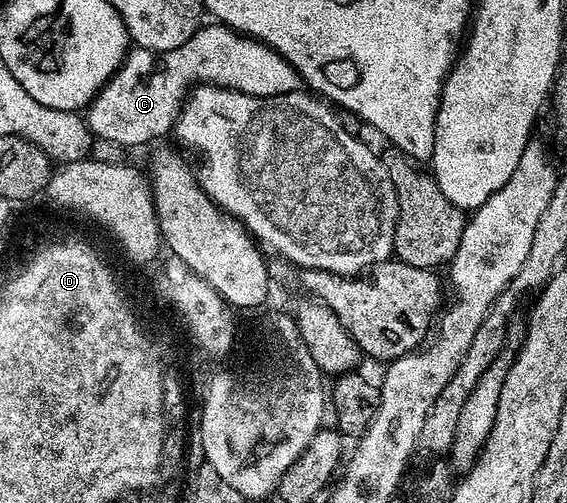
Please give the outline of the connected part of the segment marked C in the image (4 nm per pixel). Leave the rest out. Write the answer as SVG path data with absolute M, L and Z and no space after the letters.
M207 24L199 25L198 30L184 44L180 44L180 48L172 48L165 50L163 54L155 54L152 50L140 50L137 48L127 49L126 58L122 62L122 67L110 77L98 95L91 100L90 105L84 111L86 125L90 127L91 135L95 139L103 138L106 142L115 142L118 146L142 146L145 142L150 142L153 138L162 138L165 134L169 135L173 131L174 123L177 122L179 114L182 113L182 107L188 97L188 91L196 86L223 86L229 90L239 90L245 94L251 94L257 98L271 98L272 96L280 96L281 94L293 94L299 89L300 79L296 68L292 68L292 64L288 64L288 60L284 60L284 56L280 56L270 46L265 46L263 42L258 42L255 38L247 38L240 36L238 31L231 30L230 27L221 24L210 24L214 26L206 26Z

